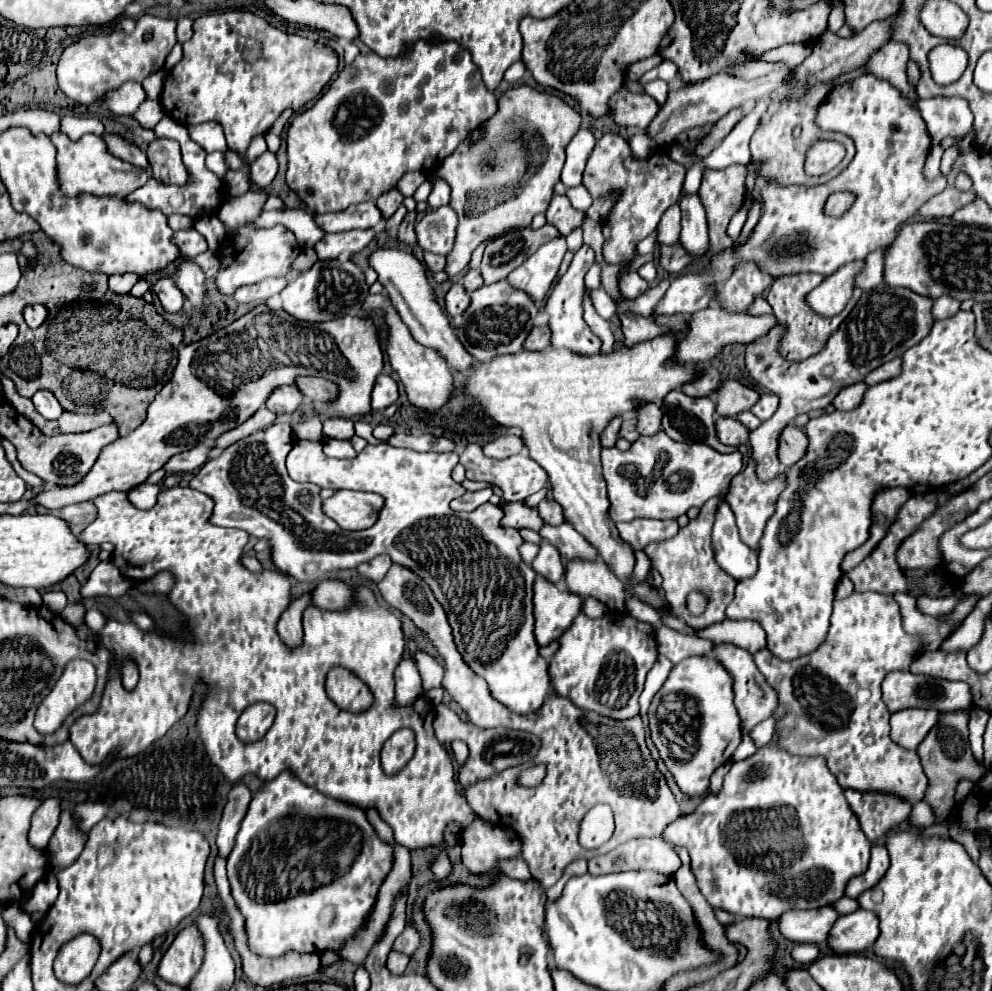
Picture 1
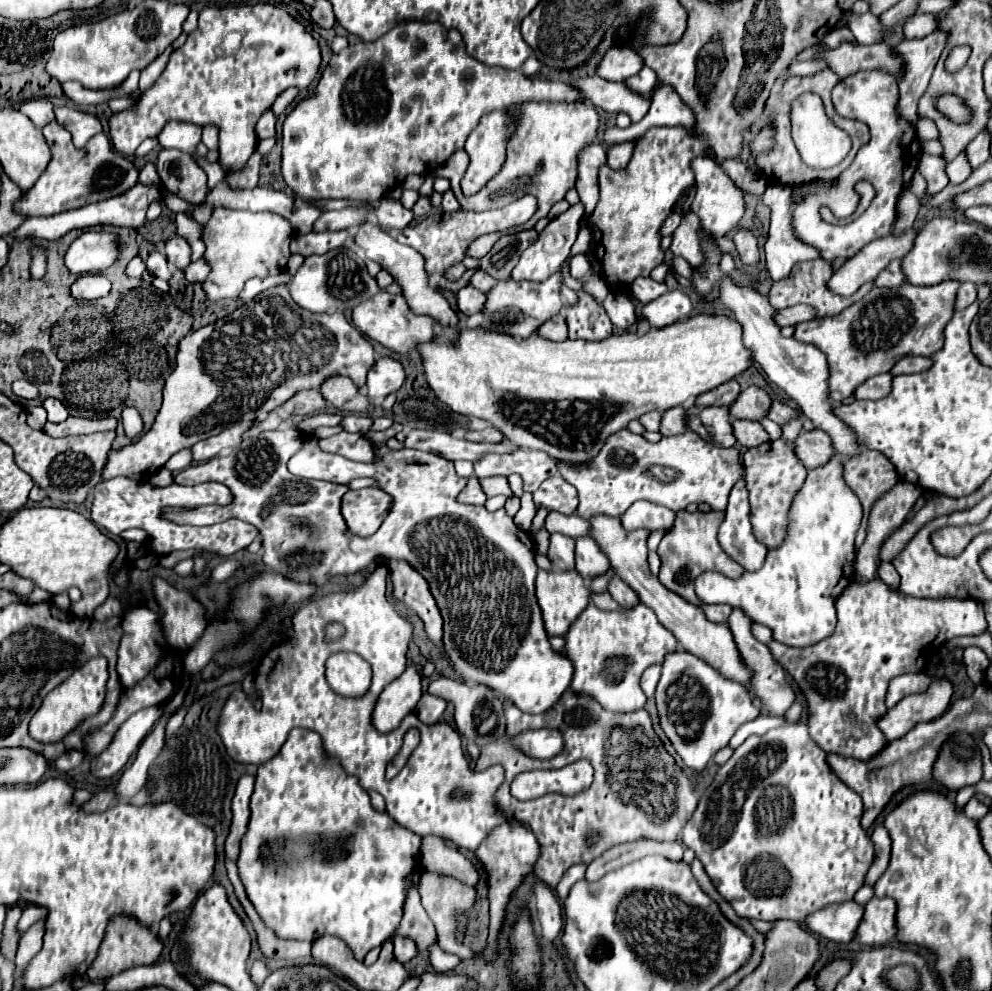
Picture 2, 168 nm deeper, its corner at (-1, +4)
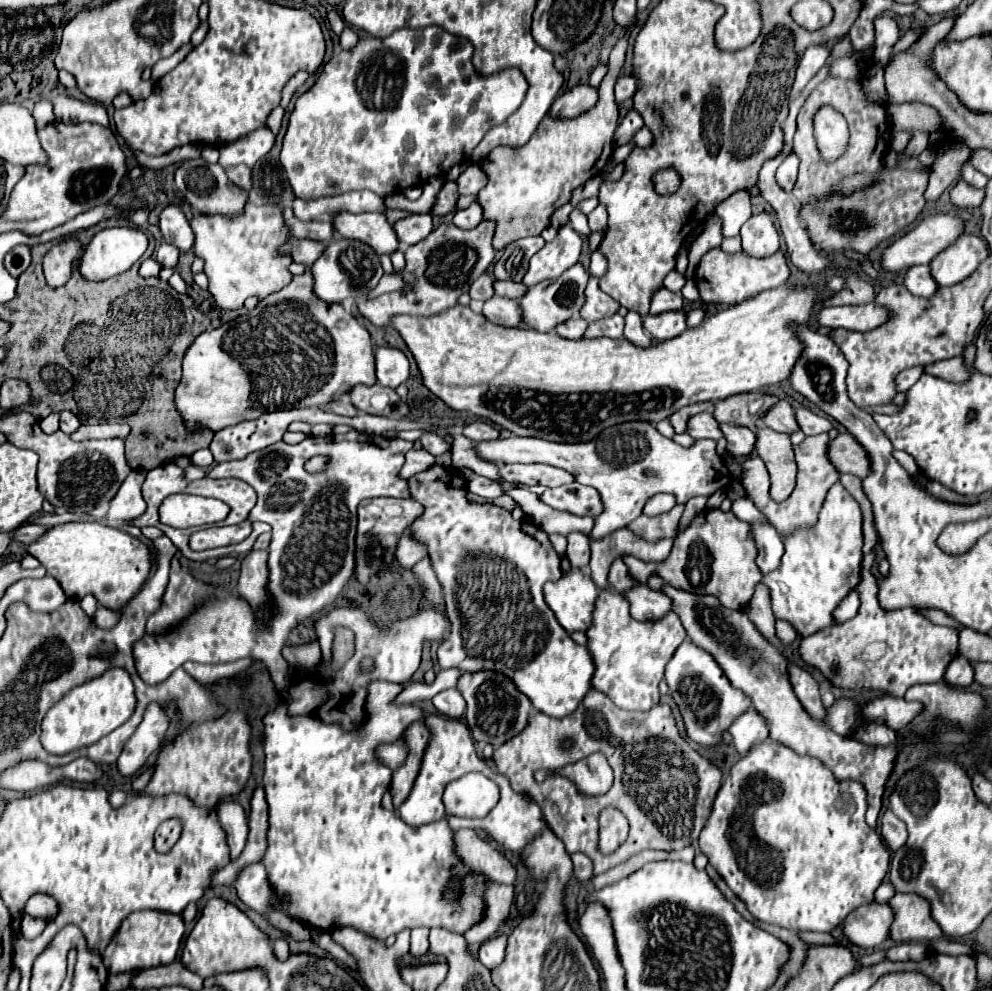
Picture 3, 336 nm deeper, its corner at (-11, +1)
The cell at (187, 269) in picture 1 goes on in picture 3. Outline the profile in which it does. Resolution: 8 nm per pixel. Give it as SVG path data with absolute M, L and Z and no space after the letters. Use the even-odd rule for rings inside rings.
M167 204L159 214L159 228L165 242L171 242L181 252L193 248L193 232L179 204Z

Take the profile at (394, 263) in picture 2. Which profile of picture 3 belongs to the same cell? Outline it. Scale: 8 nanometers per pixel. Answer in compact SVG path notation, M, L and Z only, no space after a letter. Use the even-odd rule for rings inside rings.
M337 212L333 214L333 228L343 238L361 240L377 254L391 254L399 248L393 226L381 214L353 214L353 212Z

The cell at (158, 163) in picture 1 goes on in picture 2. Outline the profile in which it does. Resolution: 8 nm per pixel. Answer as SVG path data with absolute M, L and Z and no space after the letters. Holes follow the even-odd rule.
M161 149L157 173L167 191L189 203L203 203L207 195L207 175L191 155L179 149Z

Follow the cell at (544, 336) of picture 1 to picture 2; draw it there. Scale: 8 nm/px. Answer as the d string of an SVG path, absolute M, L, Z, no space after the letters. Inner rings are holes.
M561 315L545 321L537 333L543 337L543 339L549 339L549 341L563 341L567 339L567 325L565 325L565 319Z

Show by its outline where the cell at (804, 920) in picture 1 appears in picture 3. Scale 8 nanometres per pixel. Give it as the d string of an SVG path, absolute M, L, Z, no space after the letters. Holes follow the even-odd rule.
M871 902L869 906L861 906L853 914L849 914L843 930L845 936L859 948L875 948L889 938L893 918L893 908L887 902Z

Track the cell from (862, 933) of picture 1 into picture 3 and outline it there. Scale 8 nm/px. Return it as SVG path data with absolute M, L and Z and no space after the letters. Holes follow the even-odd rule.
M897 892L889 904L893 904L893 910L897 914L891 930L893 942L923 942L927 940L931 946L937 946L937 952L945 954L973 954L973 948L967 944L951 944L943 938L941 928L931 918L931 906L929 900L907 892Z

